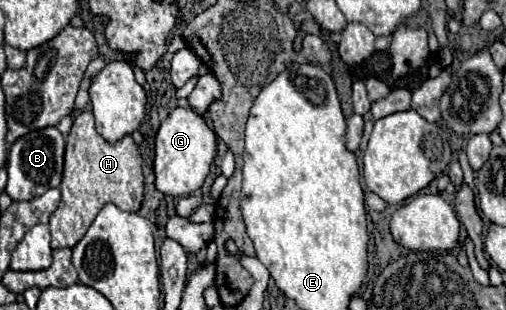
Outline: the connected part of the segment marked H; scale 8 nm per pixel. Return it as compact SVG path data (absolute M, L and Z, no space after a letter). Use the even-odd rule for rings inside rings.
M89 109L81 111L73 119L71 133L65 147L65 169L61 181L61 201L49 219L51 227L51 247L75 247L87 233L97 213L105 203L113 203L123 211L139 211L143 201L143 171L141 153L131 135L109 143L97 131L93 123L93 113Z

